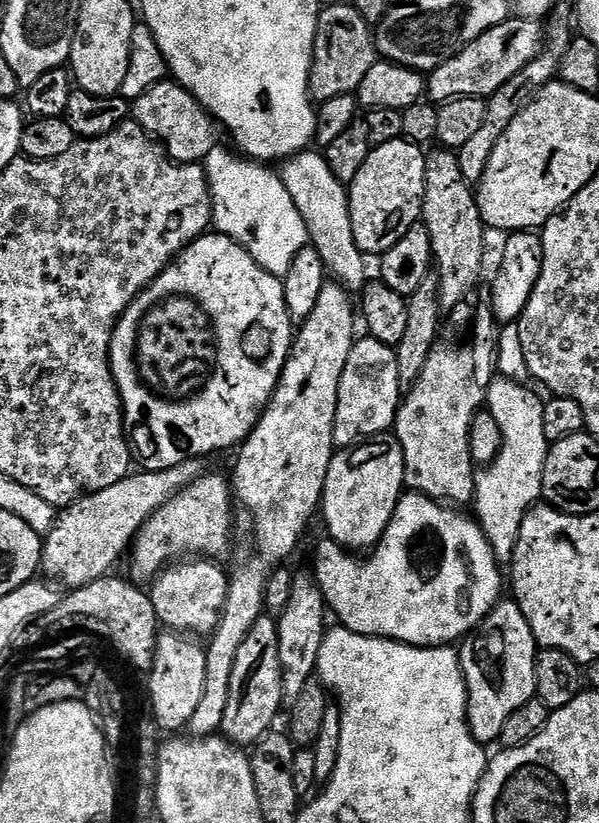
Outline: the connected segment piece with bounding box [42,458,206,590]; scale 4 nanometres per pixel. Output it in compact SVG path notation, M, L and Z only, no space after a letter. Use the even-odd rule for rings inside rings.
M197 458L170 466L165 472L144 470L141 476L129 474L122 482L114 482L114 486L106 486L106 490L91 492L75 504L69 504L59 513L56 524L44 540L43 575L57 585L65 584L68 590L85 588L90 582L109 575L120 555L133 547L140 527L168 499L205 475L204 464L203 459Z

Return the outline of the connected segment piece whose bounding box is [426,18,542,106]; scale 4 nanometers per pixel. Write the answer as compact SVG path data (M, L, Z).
M509 18L498 26L486 30L474 42L470 42L454 58L442 62L426 76L426 96L431 103L439 106L448 100L463 96L487 98L499 88L506 86L522 66L526 66L540 52L542 24L539 20Z

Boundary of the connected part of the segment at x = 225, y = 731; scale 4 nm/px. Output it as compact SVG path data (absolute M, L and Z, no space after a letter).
M265 614L261 616L258 622L254 622L254 630L250 630L250 634L246 634L246 642L242 642L242 646L238 649L238 658L234 661L234 674L230 674L230 702L226 702L226 718L222 718L222 726L220 727L220 732L222 733L224 739L231 742L231 744L237 746L247 746L256 745L260 739L269 732L273 731L274 725L272 724L276 720L276 715L281 712L285 707L286 701L284 698L284 691L282 690L282 666L280 665L280 659L278 658L278 623L273 617Z

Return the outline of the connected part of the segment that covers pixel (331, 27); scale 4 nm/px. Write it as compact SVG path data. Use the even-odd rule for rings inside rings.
M351 3L332 4L329 8L327 5L320 13L312 55L308 91L313 101L323 102L330 98L353 95L377 59L373 25L368 24Z

